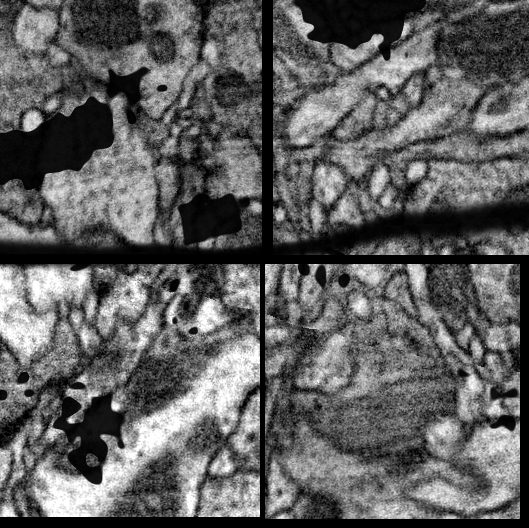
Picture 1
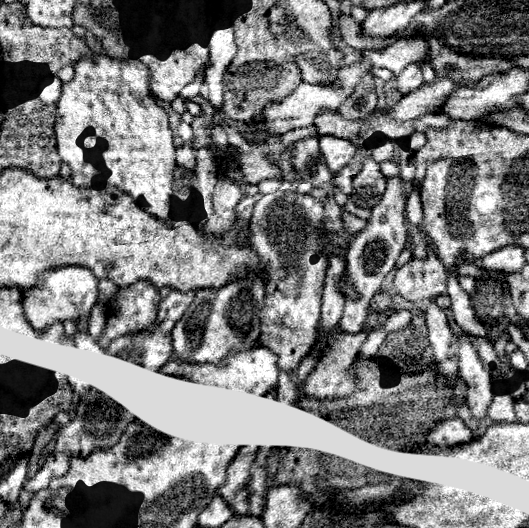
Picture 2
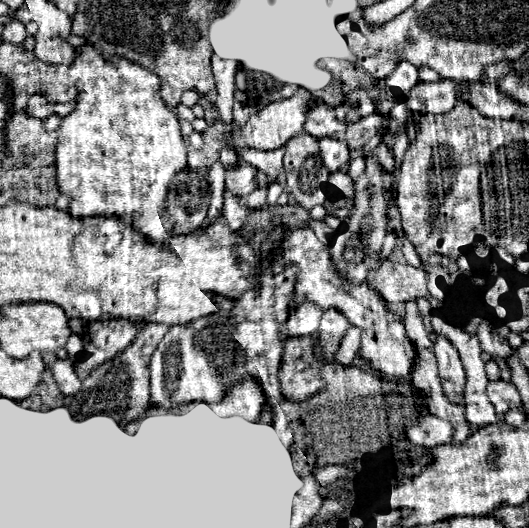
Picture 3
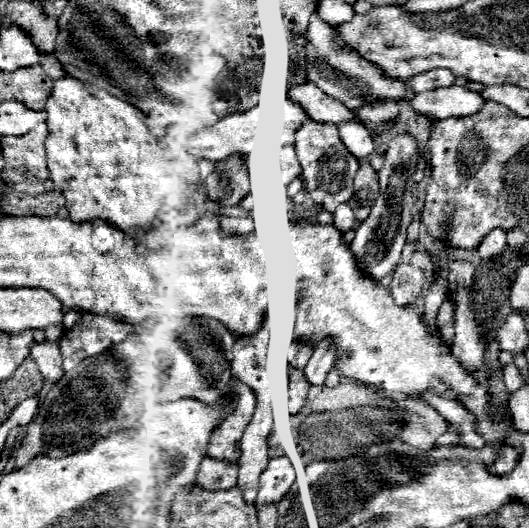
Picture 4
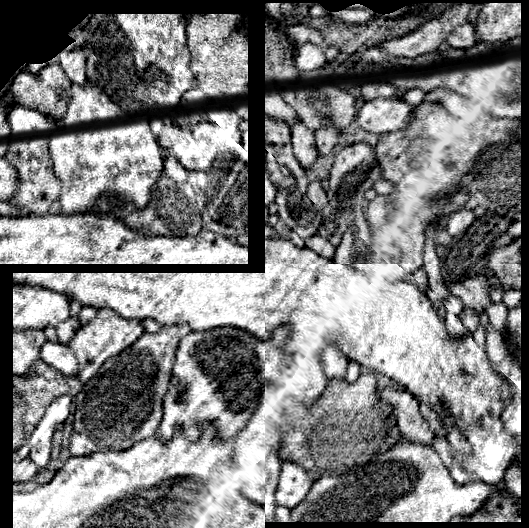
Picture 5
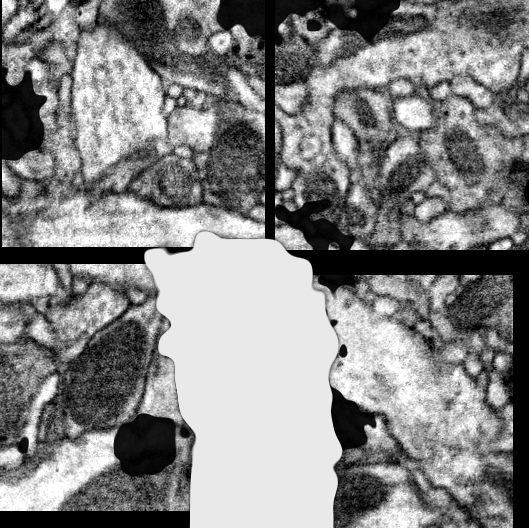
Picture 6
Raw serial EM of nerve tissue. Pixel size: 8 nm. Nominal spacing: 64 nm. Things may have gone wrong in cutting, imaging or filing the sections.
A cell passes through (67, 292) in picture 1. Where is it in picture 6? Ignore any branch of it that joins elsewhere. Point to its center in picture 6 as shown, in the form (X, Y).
(12, 276)

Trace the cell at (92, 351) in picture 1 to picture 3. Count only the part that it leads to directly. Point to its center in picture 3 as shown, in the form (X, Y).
(64, 373)

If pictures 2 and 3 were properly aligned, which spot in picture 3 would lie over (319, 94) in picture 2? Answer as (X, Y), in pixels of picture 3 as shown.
(316, 98)

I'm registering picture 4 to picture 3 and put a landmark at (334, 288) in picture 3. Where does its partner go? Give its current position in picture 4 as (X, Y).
(340, 301)

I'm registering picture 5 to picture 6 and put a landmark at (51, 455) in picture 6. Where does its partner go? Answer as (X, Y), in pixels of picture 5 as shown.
(65, 472)

